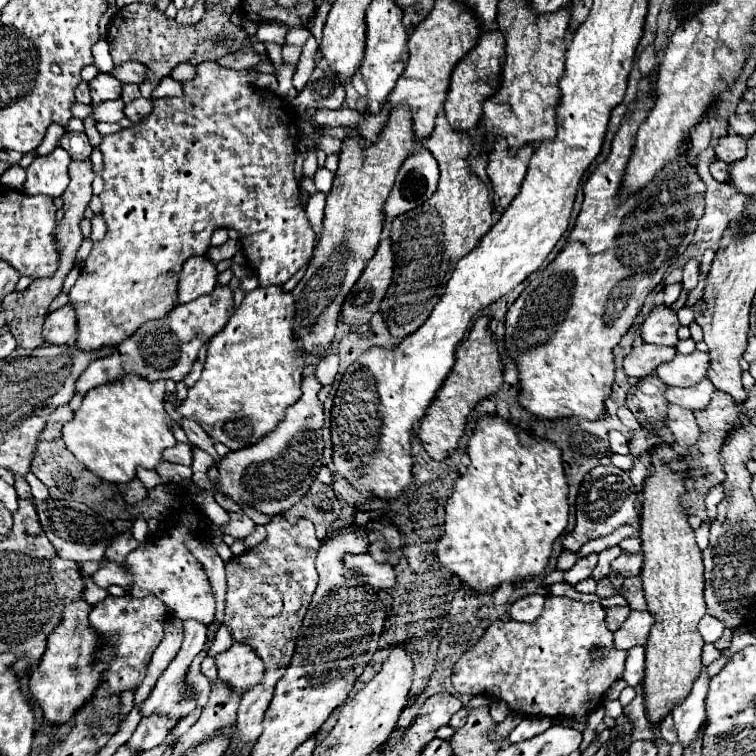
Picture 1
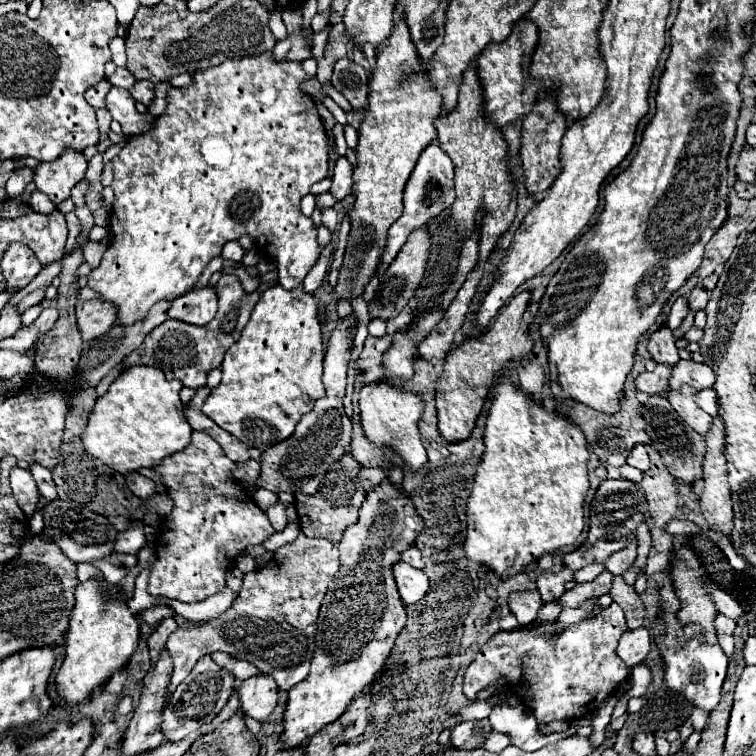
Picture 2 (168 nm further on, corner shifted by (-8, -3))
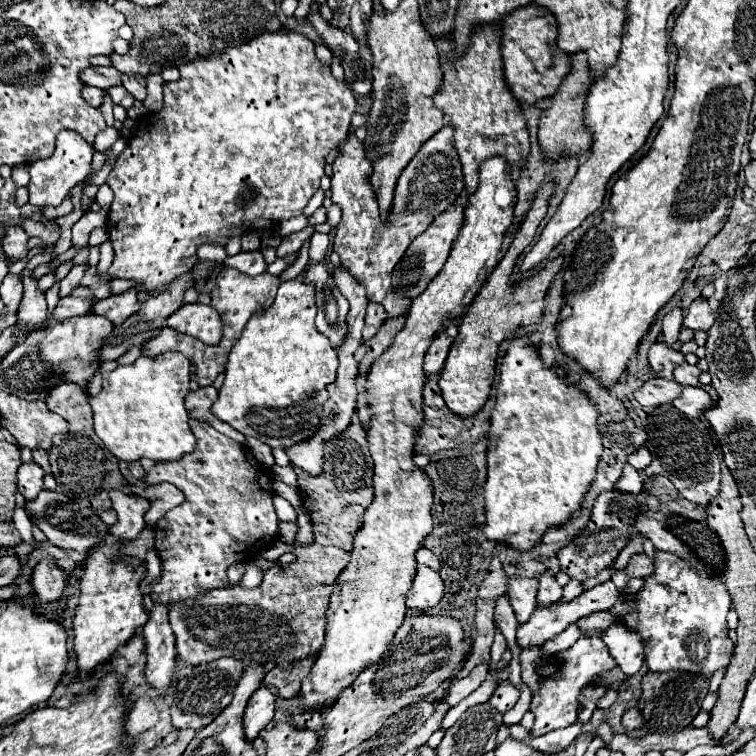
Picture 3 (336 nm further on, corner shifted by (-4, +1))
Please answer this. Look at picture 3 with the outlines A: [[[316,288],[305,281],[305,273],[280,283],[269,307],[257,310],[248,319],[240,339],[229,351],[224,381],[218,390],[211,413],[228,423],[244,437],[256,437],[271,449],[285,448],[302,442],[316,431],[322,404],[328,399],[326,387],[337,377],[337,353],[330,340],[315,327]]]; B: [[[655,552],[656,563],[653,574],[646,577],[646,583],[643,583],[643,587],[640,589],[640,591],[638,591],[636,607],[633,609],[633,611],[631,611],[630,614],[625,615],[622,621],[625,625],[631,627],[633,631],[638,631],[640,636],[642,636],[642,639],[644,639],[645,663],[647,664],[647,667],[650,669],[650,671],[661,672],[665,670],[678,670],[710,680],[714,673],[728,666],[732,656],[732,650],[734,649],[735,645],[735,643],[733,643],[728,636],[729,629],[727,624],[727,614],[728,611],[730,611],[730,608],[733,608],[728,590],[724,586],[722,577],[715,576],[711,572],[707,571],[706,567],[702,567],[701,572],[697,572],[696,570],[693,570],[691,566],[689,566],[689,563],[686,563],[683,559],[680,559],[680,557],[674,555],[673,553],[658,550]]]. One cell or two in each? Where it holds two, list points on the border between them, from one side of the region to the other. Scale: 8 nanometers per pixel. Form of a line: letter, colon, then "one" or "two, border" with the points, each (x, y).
A: one
B: one

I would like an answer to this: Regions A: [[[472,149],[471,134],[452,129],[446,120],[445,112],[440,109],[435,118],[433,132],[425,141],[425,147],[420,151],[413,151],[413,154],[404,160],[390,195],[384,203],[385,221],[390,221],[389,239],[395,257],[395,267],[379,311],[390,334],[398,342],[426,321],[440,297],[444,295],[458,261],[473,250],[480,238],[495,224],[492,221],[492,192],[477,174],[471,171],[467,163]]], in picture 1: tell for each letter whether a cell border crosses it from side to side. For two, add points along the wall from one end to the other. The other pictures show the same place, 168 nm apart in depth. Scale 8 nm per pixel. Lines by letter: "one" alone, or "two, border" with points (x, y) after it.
A: two, border (424, 147), (437, 163), (438, 180), (435, 190), (418, 206), (396, 215), (390, 221)

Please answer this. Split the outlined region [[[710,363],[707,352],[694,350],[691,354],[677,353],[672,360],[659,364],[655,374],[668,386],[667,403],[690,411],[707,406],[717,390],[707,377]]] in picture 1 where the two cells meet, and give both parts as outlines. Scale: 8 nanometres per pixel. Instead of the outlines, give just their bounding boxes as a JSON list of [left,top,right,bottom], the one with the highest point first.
[[655,350,711,387],[666,377,716,411]]

